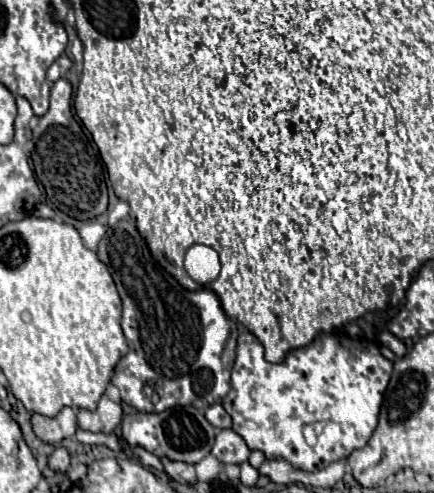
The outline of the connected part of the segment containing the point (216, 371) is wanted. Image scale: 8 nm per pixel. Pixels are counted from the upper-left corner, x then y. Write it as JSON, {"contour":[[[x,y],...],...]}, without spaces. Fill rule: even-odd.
{"contour":[[[122,220],[108,228],[98,244],[98,258],[108,266],[118,294],[122,298],[122,330],[130,352],[118,362],[112,384],[120,390],[122,400],[140,412],[164,412],[174,406],[206,408],[216,404],[230,390],[230,370],[236,356],[236,322],[230,320],[212,290],[190,292],[182,288],[152,256],[132,220]]]}

